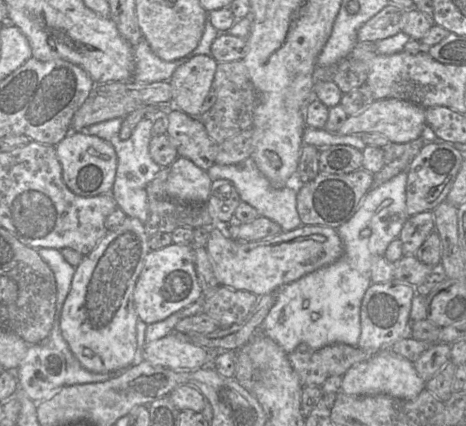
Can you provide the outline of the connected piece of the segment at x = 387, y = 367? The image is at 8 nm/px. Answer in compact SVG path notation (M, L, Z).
M382 349L370 359L353 365L342 378L341 391L350 396L385 394L412 400L426 388L426 382L419 376L413 363L388 349Z

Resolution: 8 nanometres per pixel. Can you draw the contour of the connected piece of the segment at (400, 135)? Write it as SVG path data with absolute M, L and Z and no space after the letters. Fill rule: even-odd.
M396 98L375 100L363 111L350 115L340 129L339 135L379 132L384 134L393 143L408 143L422 137L427 125L425 108L418 104Z

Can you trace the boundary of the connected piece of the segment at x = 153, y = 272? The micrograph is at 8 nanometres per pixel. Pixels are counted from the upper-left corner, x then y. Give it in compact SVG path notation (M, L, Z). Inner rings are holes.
M172 243L158 250L151 250L147 254L133 294L139 319L146 324L162 321L201 300L202 296L195 270L193 245Z

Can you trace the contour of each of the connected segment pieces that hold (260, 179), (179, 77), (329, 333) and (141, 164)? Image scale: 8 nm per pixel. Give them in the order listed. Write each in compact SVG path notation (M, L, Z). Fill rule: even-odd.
M252 157L231 165L221 165L214 163L207 170L212 181L218 179L227 179L232 182L236 188L242 202L246 202L254 207L259 216L266 217L280 225L282 232L288 232L301 227L302 221L297 211L297 191L300 188L301 181L296 174L291 178L285 187L276 189L271 186L268 179L259 171Z
M196 55L179 66L169 82L173 106L194 117L212 89L218 62L210 55Z
M404 171L371 188L354 215L336 229L343 243L341 258L277 290L275 303L264 318L259 332L274 340L286 354L296 350L300 343L308 344L311 350L334 343L358 346L361 304L372 284L374 257L384 256L389 244L399 237L410 217L406 205L407 178L408 174ZM304 300L310 301L307 308L303 307ZM312 313L318 313L319 319L313 320Z
M114 118L96 123L84 128L82 131L97 136L109 142L117 154L117 169L115 181L109 194L116 201L117 206L129 217L137 218L145 223L149 218L146 186L160 172L162 167L155 163L149 153L149 143L152 135L154 121L141 120L135 127L130 138L122 140L119 136L123 118Z

